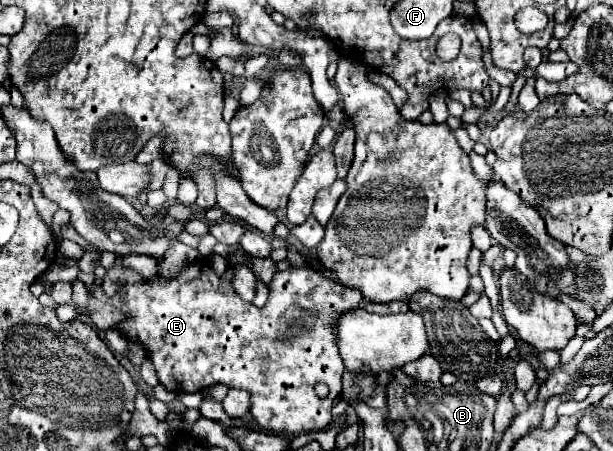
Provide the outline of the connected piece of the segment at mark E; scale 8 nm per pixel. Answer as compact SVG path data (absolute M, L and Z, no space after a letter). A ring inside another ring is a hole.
M115 261L103 279L103 289L109 297L113 297L119 283L125 289L123 303L127 309L127 321L123 323L123 333L127 337L139 337L157 369L159 381L173 393L195 393L215 383L223 383L251 393L251 413L263 431L297 435L301 431L325 429L331 423L329 409L333 399L341 393L341 373L345 371L337 349L337 335L333 335L333 323L337 323L337 315L341 315L341 311L359 309L363 301L361 291L325 277L311 265L291 265L287 271L277 271L273 275L271 295L263 309L257 309L253 303L243 301L231 287L231 269L227 269L223 277L217 277L205 263L207 261L197 261L183 267L181 275L173 281L163 277L145 281L137 271L125 269L119 261ZM317 383L325 383L329 387L329 395L325 399L317 397Z

